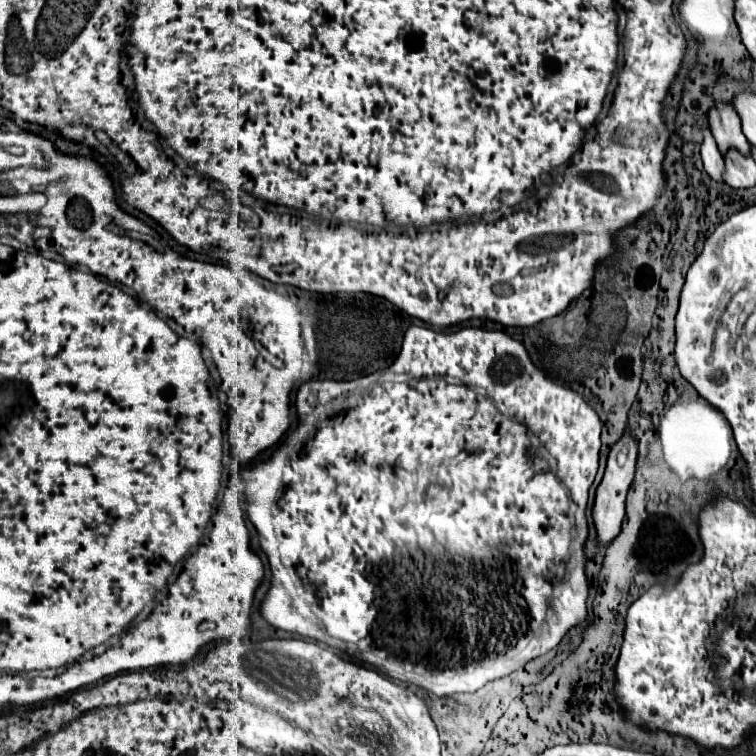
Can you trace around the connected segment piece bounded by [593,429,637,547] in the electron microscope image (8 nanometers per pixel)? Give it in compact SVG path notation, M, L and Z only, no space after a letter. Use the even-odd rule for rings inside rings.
M627 429L625 435L611 447L605 477L597 487L597 497L595 497L595 505L593 505L593 525L597 531L599 547L609 545L621 531L621 521L625 515L625 495L627 495L627 489L633 481L635 461L637 461L637 441L631 437L631 433Z

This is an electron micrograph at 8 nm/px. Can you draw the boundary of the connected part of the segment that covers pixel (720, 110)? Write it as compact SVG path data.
M715 103L707 115L709 115L709 127L713 131L713 137L715 137L721 153L725 153L729 147L733 147L733 149L749 155L749 141L745 139L739 117L729 103Z

